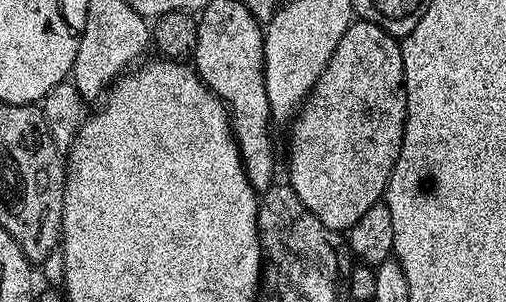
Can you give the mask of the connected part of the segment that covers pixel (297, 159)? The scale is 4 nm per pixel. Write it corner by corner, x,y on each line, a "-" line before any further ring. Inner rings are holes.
354,19
343,38
339,38
327,66
312,92
305,97
292,124
293,129
289,132
288,187
330,233
348,233
355,222
359,222
359,218
363,218
363,214
367,214
367,210
384,197
391,170
403,146
405,75
398,37
389,36
371,22

